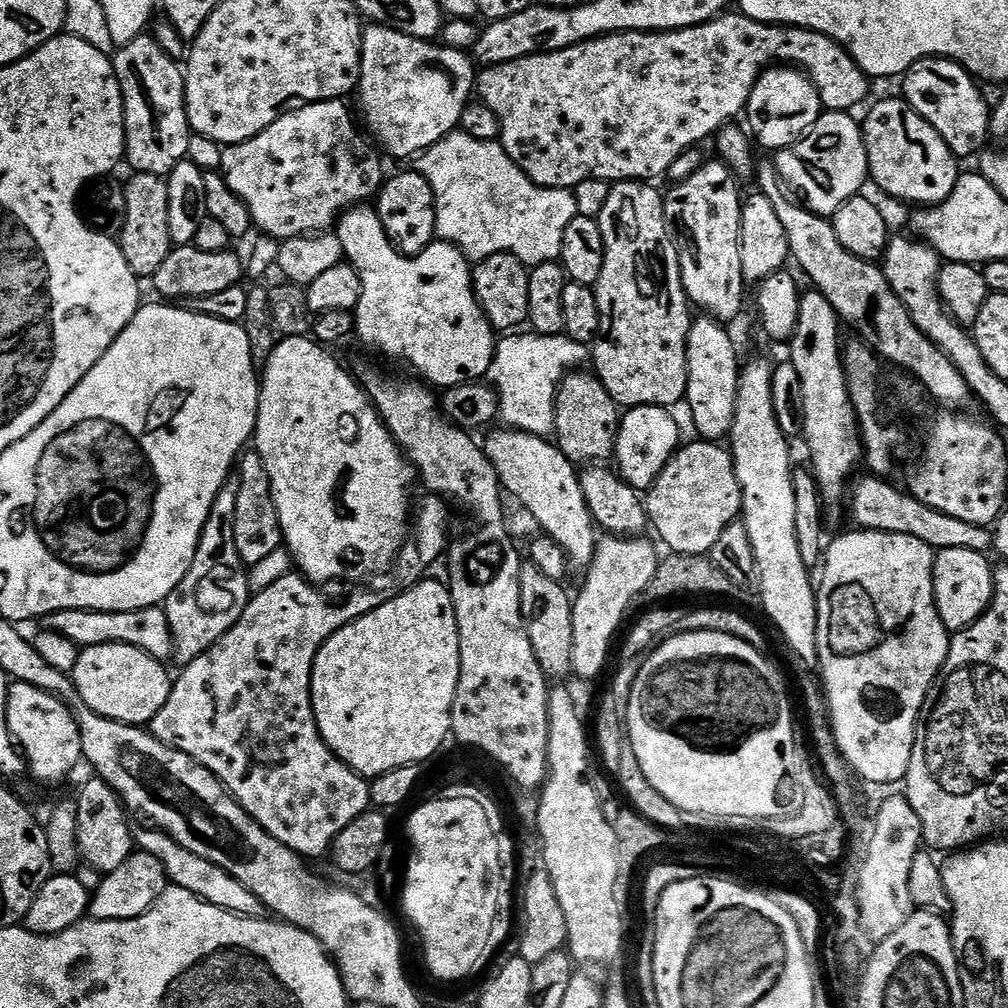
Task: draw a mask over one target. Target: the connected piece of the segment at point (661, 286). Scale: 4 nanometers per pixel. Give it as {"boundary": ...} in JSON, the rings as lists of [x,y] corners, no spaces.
{"boundary":[[[619,181],[611,187],[610,196],[597,217],[602,230],[604,265],[594,286],[598,298],[600,336],[591,345],[590,360],[593,365],[596,363],[595,375],[616,399],[617,405],[625,409],[638,406],[671,409],[688,395],[686,342],[694,312],[682,286],[675,240],[665,222],[663,195],[655,188],[645,181]]]}

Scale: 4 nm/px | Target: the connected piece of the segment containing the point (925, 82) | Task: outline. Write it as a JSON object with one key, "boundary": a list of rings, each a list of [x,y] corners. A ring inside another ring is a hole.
{"boundary":[[[943,58],[919,60],[910,66],[910,70],[902,77],[904,83],[903,99],[922,117],[950,146],[950,150],[958,158],[964,156],[979,157],[989,143],[988,118],[990,104],[984,101],[980,93],[981,85],[974,79],[972,73],[967,72],[960,64]]]}

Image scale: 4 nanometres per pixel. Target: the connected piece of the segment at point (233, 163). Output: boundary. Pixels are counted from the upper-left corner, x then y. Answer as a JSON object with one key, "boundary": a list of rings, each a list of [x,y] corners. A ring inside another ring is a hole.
{"boundary":[[[320,100],[317,104],[302,104],[293,107],[284,113],[283,116],[273,122],[266,130],[262,130],[253,140],[247,140],[241,144],[229,144],[223,149],[219,171],[224,177],[224,181],[230,186],[230,190],[234,190],[234,194],[238,194],[238,198],[242,198],[242,202],[250,210],[252,215],[252,223],[265,236],[272,237],[273,240],[281,242],[285,240],[293,240],[299,236],[314,236],[317,234],[327,233],[329,230],[335,229],[339,219],[348,211],[349,208],[355,208],[363,205],[365,202],[371,201],[373,197],[379,193],[385,179],[384,164],[381,153],[377,151],[371,143],[370,145],[364,141],[365,133],[356,129],[356,124],[352,121],[352,112],[347,108],[344,100]]]}

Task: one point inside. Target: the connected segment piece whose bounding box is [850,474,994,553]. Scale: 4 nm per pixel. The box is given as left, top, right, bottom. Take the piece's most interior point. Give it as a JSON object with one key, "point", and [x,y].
{"point":[877,506]}

